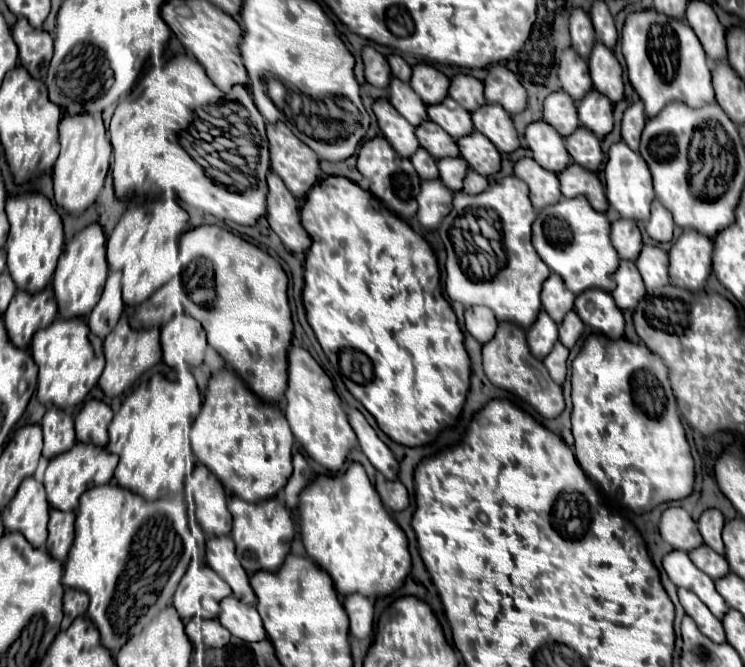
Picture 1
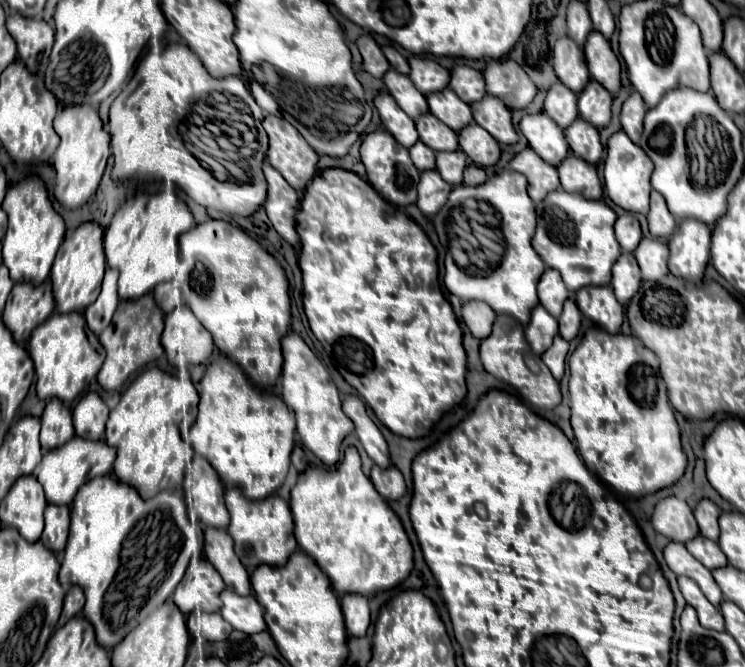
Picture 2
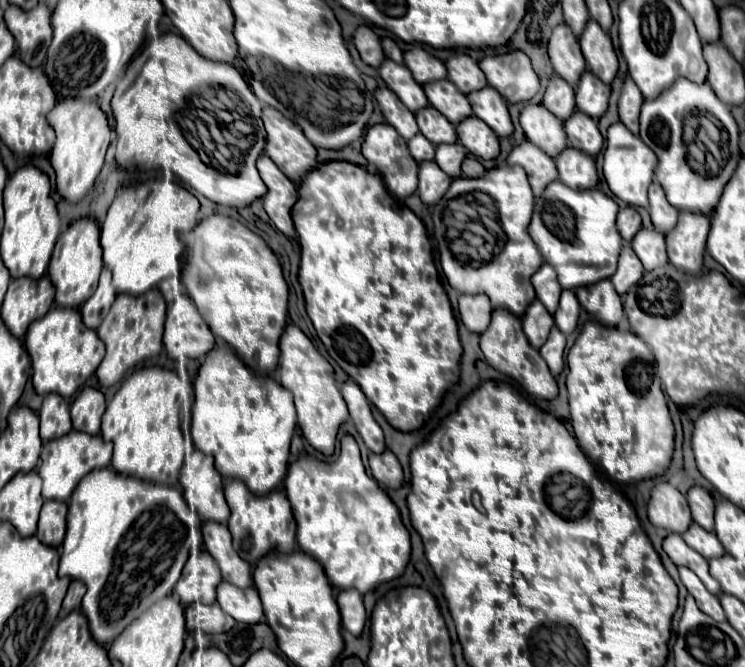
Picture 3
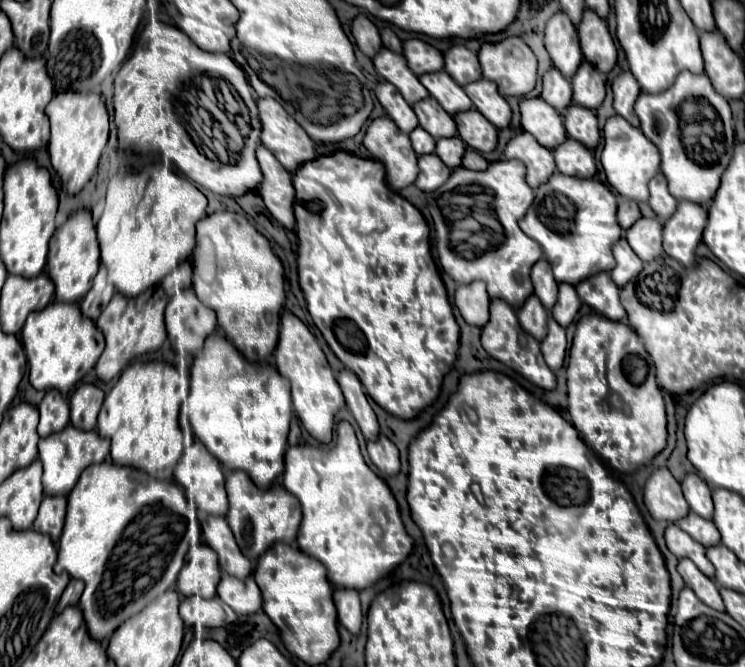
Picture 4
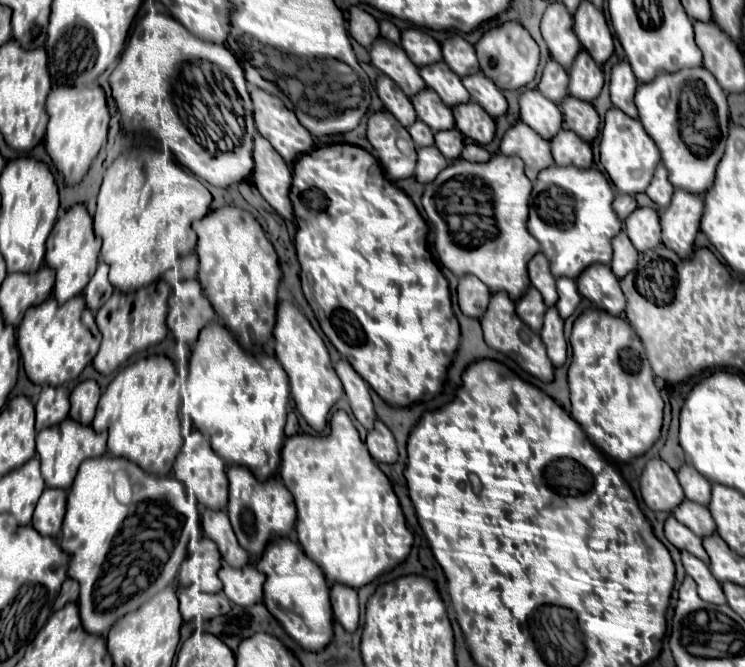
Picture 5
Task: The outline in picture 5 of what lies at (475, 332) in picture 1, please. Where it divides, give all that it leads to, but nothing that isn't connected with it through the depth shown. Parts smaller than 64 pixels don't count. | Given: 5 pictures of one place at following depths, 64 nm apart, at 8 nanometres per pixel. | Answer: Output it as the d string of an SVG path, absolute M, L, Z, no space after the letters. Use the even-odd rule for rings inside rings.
M462 276L458 282L458 304L466 316L482 318L484 308L488 306L490 290L476 276Z

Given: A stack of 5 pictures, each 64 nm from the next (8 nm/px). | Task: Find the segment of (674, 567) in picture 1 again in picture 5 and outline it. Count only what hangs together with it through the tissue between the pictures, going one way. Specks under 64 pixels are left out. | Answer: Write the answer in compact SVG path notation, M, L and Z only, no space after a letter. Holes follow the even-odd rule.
M668 516L664 522L664 534L666 538L678 548L678 550L688 550L694 556L700 556L708 564L708 554L702 546L702 538L696 536L688 526L678 522L674 516Z

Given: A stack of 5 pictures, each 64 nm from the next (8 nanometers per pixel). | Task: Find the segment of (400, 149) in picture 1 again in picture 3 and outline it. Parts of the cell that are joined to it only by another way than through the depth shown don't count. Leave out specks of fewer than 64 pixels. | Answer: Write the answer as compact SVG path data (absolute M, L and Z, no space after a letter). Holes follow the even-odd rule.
M380 86L376 92L374 92L380 108L382 108L382 114L386 118L386 122L390 126L396 128L396 132L404 138L404 140L410 140L416 132L418 132L418 124L416 124L416 116L414 112L410 112L402 102L400 98L386 86Z

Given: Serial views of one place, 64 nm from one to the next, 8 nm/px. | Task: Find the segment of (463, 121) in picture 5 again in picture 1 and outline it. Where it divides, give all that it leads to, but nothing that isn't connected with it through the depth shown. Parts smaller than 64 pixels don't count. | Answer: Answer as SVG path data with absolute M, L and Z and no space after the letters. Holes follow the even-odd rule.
M474 130L472 134L462 136L458 140L458 148L464 160L468 160L470 168L482 176L490 176L500 170L500 152L482 132Z

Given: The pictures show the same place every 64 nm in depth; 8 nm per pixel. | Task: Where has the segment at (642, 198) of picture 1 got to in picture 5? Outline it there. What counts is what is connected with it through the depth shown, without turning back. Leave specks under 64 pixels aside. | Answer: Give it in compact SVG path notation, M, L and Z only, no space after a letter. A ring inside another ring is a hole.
M612 106L606 112L604 126L602 126L600 162L618 192L636 194L636 192L644 192L646 186L650 184L652 172L654 172L656 164L660 162L660 152L658 152L654 140L646 134L646 130L638 118L632 118L628 114L624 114L620 108Z

